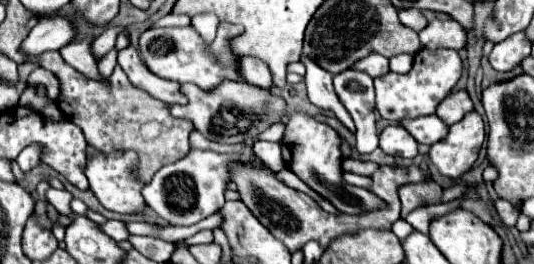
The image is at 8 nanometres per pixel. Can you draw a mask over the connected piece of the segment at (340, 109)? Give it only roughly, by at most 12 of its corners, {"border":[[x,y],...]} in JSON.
{"border":[[309,58],[305,84],[309,100],[321,110],[331,110],[352,133],[351,114],[333,90],[333,76]]}

